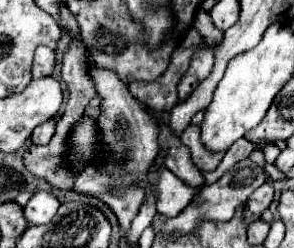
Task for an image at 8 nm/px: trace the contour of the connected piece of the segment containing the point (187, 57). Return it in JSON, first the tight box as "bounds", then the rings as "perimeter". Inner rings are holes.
{"bounds":[129,45,195,111],"perimeter":[[[179,45],[173,51],[171,65],[167,67],[167,71],[157,81],[129,83],[129,91],[153,111],[171,111],[179,103],[177,85],[179,85],[181,77],[185,75],[193,53],[195,53],[193,49],[185,49]]]}

